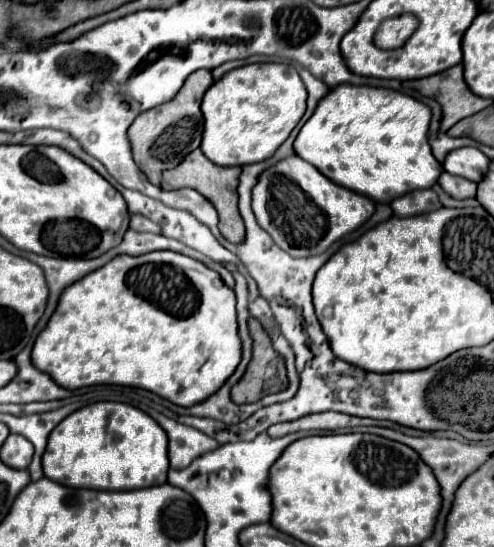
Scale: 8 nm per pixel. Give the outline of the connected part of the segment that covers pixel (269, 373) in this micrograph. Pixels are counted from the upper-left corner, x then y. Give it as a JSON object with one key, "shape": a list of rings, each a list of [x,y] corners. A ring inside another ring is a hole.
{"shape":[[[249,317],[247,323],[249,335],[253,339],[253,357],[241,381],[231,389],[231,399],[239,405],[259,401],[265,385],[267,393],[277,393],[287,387],[285,367],[281,365],[283,357],[271,349],[271,341],[257,319]],[[275,365],[281,365],[281,369],[273,369]]]}

